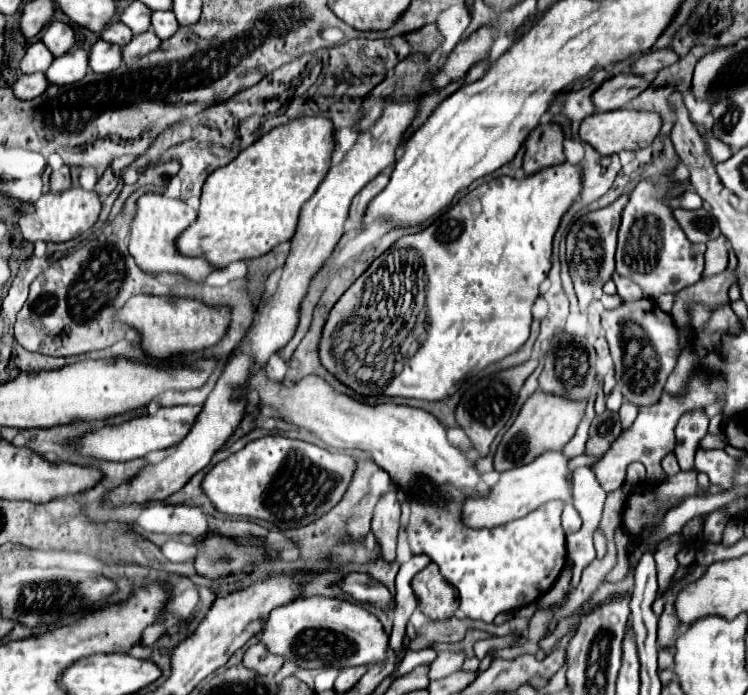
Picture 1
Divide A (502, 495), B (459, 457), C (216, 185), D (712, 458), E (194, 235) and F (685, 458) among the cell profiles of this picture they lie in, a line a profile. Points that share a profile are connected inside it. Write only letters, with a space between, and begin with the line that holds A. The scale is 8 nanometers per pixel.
A
B
C E
D
F

